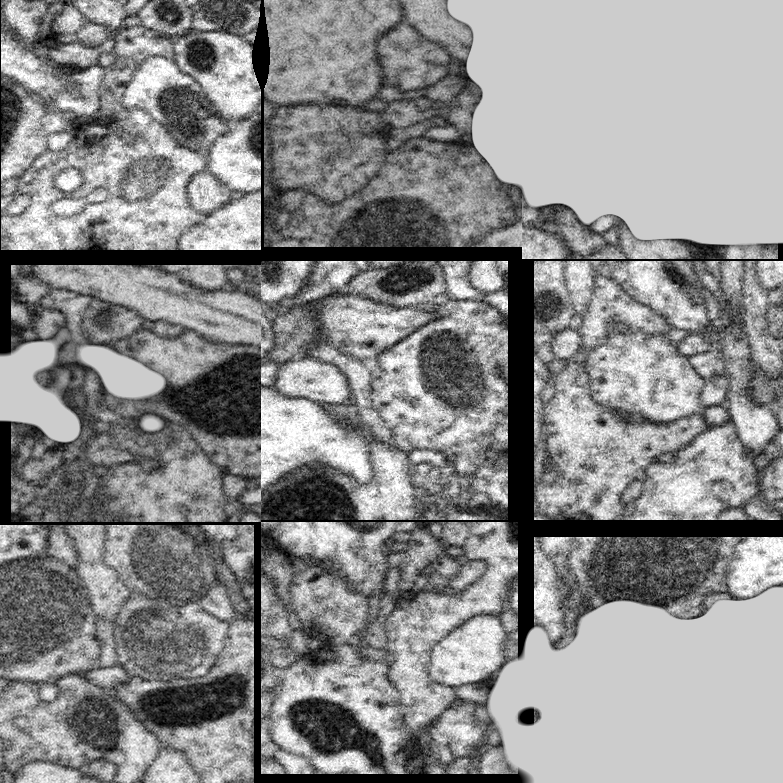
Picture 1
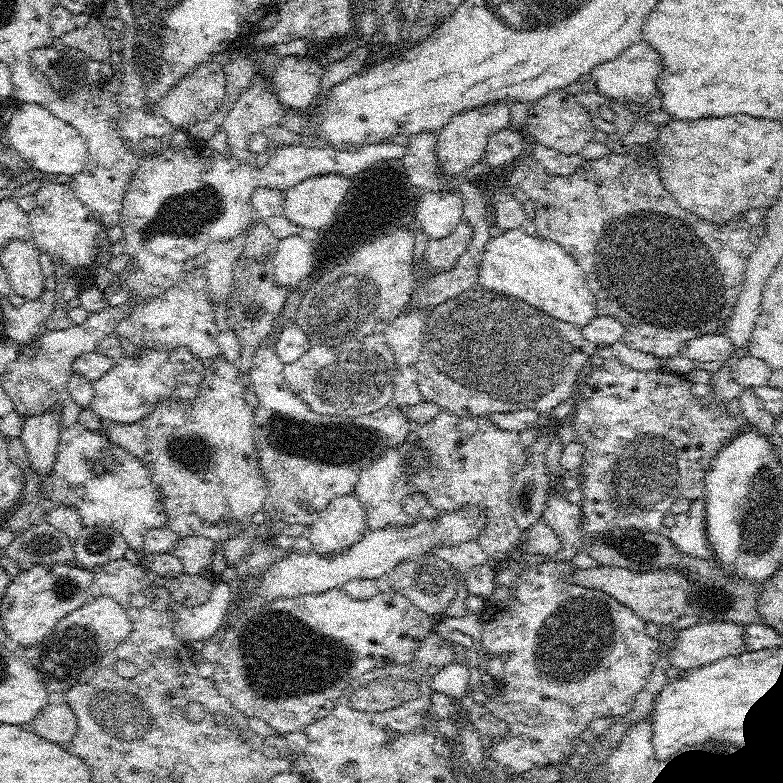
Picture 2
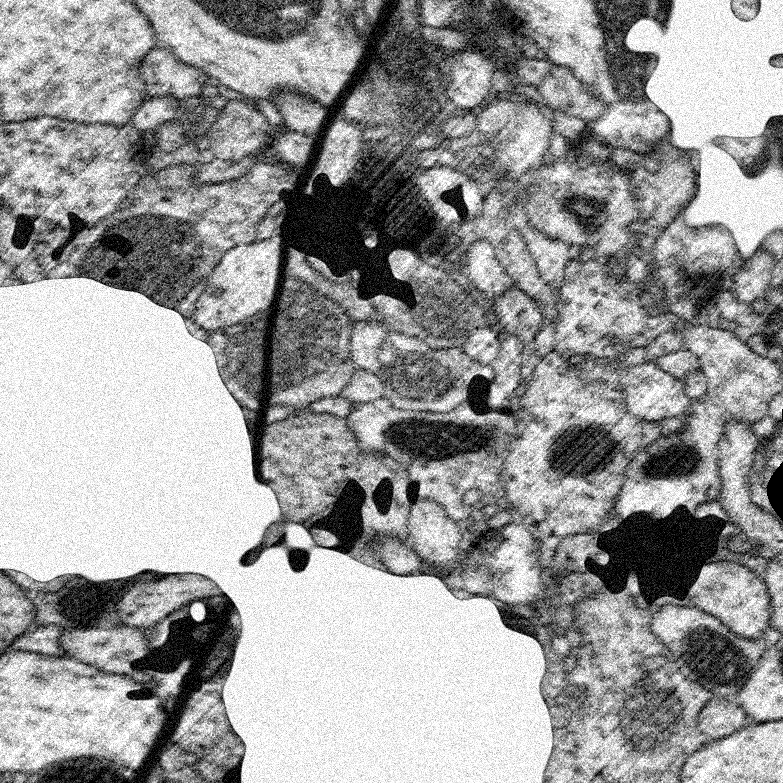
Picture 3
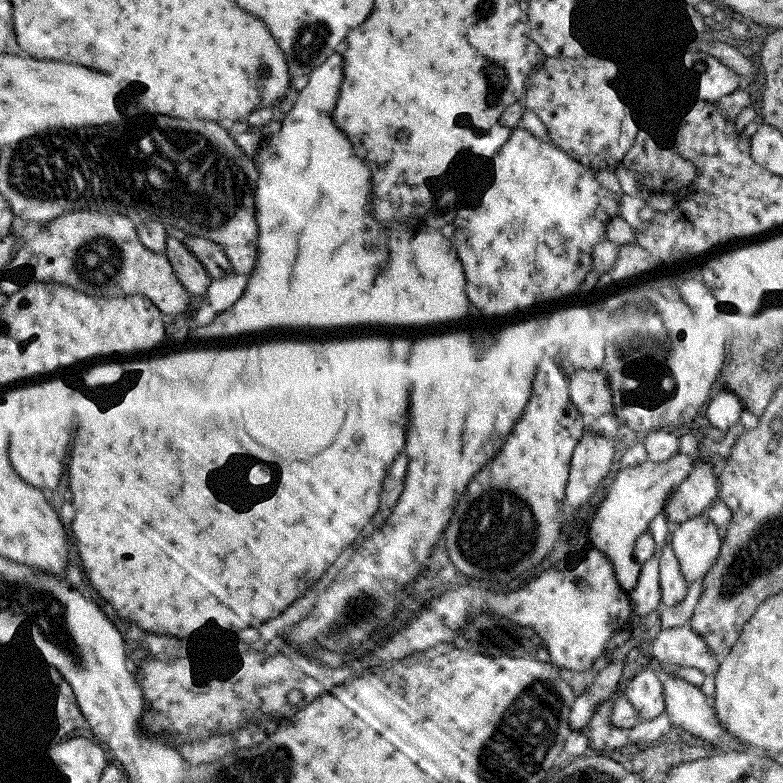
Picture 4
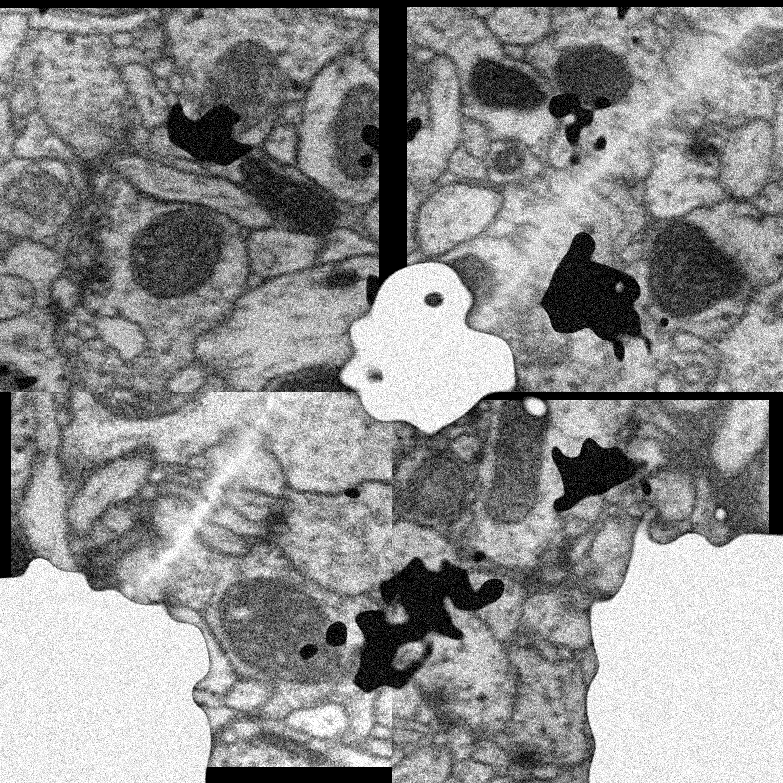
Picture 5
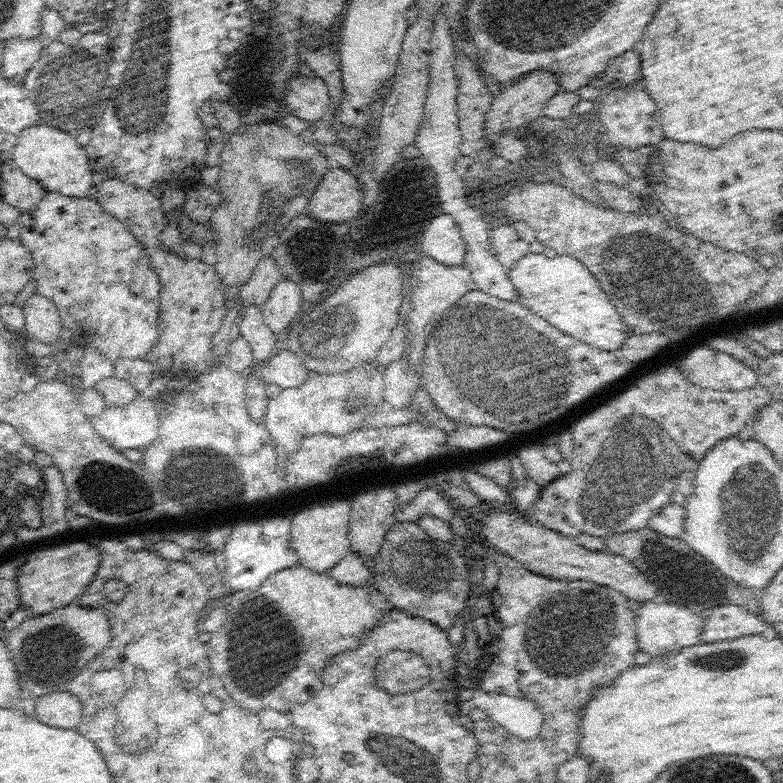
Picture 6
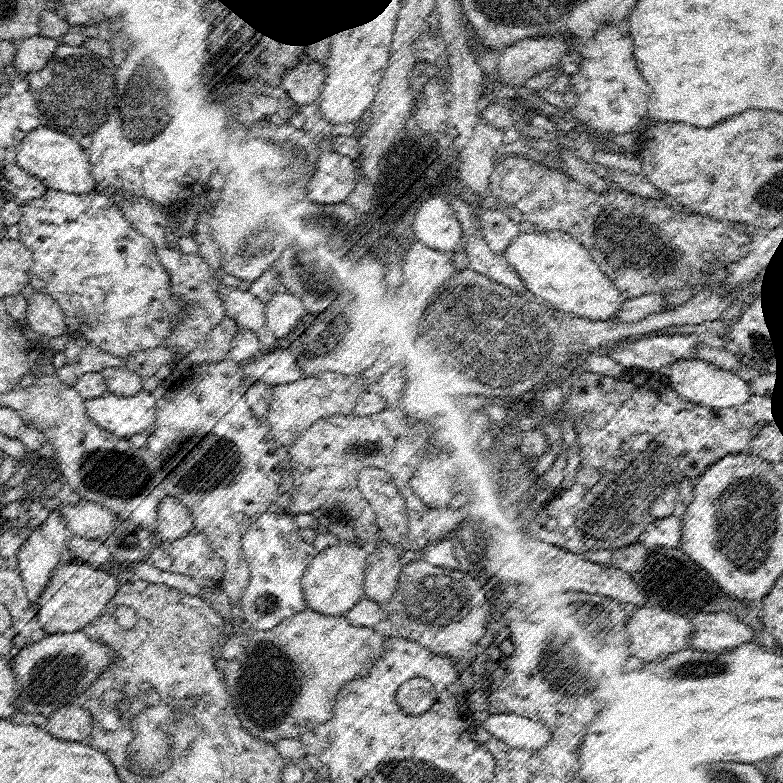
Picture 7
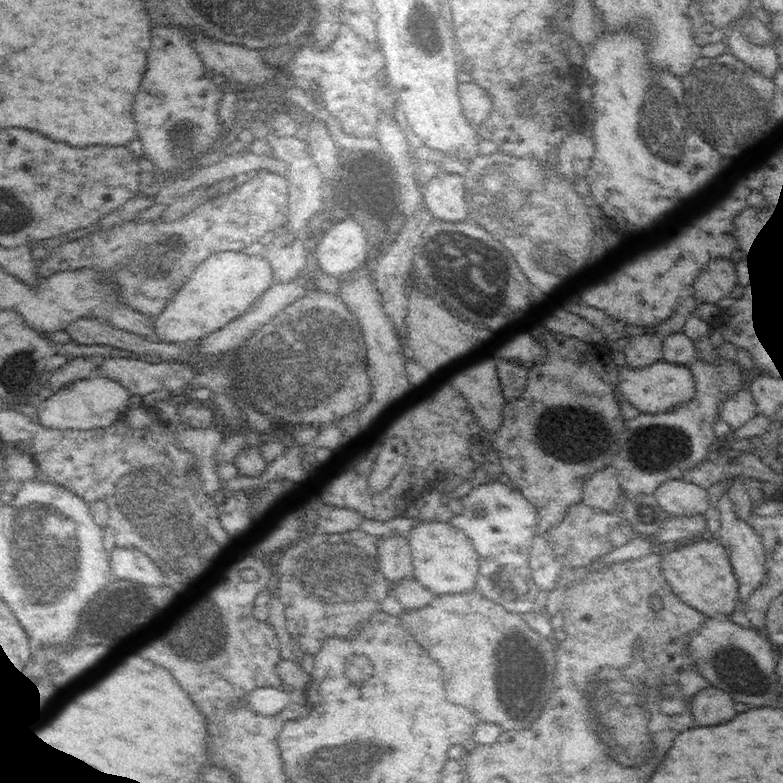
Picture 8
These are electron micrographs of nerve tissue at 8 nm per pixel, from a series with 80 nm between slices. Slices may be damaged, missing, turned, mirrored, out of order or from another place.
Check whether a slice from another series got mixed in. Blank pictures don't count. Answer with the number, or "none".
4

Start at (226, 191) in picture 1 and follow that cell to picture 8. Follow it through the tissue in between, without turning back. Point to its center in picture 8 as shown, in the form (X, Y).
(710, 707)

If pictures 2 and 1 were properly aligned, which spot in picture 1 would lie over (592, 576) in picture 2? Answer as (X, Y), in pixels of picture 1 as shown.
(436, 313)

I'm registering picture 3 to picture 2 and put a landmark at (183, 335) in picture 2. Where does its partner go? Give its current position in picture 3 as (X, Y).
(592, 333)

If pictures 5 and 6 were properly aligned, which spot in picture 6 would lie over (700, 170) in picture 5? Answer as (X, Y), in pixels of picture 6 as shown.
(276, 529)

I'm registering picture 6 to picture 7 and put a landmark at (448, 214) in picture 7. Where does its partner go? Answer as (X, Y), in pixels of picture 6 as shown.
(459, 235)

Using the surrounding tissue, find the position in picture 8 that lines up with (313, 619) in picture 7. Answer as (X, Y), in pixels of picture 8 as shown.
(464, 595)

